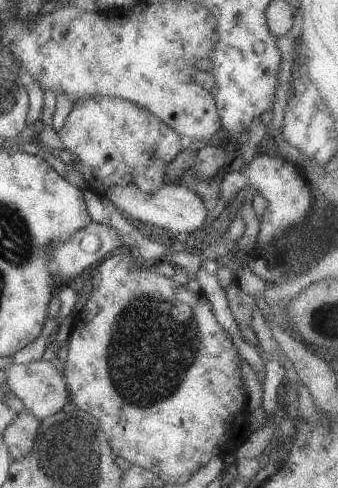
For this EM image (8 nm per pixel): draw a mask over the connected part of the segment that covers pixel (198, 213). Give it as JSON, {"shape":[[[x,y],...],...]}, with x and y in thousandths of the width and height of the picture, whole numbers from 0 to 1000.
{"shape":[[[393,375],[376,381],[337,381],[314,393],[317,406],[340,426],[373,447],[467,463],[515,482],[559,484],[565,477],[607,471],[618,461],[609,451],[618,424],[604,410],[577,398],[547,377],[491,377],[462,395],[441,398],[414,391]]]}

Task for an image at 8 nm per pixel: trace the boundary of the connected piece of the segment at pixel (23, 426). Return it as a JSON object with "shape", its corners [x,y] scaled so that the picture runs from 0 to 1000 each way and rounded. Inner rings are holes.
{"shape":[[[77,840],[68,848],[53,848],[15,879],[9,902],[36,943],[68,939],[89,928],[112,891],[118,869],[118,861]]]}

